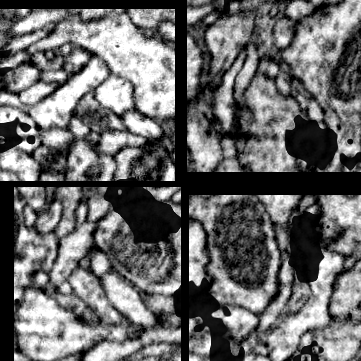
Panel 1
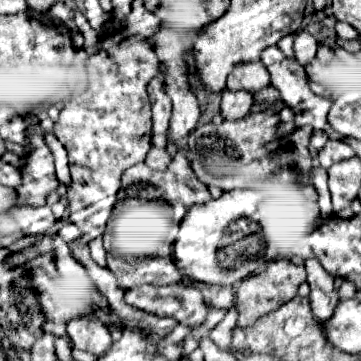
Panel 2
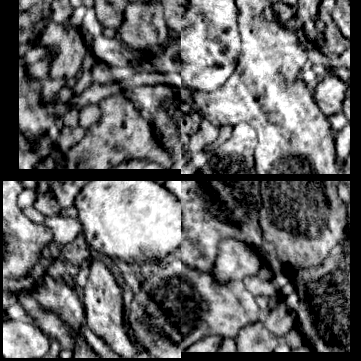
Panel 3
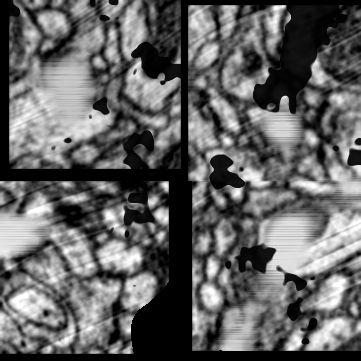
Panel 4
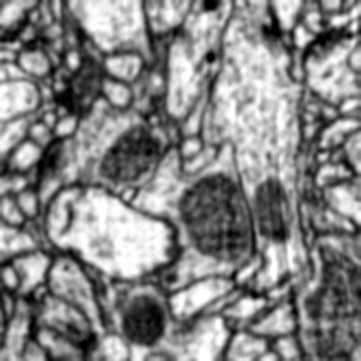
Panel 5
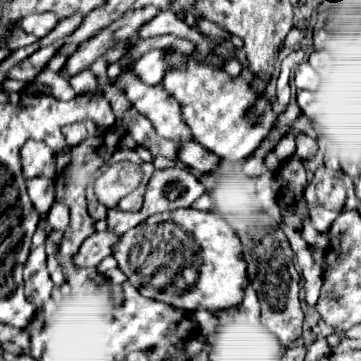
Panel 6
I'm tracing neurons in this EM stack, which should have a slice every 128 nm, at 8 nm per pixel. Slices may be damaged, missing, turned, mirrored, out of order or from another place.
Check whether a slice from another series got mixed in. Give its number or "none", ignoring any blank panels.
none

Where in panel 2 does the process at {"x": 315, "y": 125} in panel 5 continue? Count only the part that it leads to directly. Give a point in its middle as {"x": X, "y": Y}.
{"x": 60, "y": 159}

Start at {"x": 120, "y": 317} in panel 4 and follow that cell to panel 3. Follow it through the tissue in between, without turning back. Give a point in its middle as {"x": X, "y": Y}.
{"x": 65, "y": 230}

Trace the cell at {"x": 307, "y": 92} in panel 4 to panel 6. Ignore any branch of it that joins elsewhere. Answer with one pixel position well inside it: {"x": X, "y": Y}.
{"x": 207, "y": 322}

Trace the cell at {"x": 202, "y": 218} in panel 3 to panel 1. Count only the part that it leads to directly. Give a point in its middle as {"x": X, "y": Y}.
{"x": 245, "y": 262}

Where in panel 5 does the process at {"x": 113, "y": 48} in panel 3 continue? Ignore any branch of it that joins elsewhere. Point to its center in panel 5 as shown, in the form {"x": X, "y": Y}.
{"x": 119, "y": 95}

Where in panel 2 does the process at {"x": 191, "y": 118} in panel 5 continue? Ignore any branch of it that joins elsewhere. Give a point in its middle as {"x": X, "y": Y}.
{"x": 160, "y": 106}

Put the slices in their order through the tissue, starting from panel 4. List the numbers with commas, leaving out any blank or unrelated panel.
4, 6, 1, 2, 5, 3

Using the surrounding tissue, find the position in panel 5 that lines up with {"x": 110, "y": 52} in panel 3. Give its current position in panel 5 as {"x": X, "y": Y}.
{"x": 90, "y": 69}

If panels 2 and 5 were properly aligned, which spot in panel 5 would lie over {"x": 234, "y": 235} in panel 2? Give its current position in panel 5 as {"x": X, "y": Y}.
{"x": 112, "y": 238}

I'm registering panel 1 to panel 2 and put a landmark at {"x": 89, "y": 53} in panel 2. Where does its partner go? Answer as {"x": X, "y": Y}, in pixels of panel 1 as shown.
{"x": 277, "y": 44}

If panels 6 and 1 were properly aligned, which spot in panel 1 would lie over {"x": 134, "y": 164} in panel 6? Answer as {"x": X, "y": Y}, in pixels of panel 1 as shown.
{"x": 110, "y": 155}

